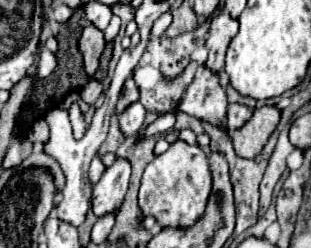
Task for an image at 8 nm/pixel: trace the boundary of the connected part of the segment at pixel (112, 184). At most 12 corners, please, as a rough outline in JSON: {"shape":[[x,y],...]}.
{"shape":[[116,158],[92,190],[100,218],[118,212],[130,182],[130,162]]}

